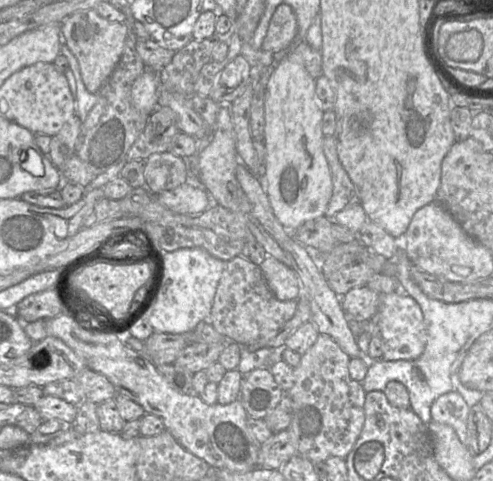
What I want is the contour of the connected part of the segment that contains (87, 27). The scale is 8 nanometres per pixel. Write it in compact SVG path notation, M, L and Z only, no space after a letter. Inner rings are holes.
M95 9L75 12L61 22L63 43L77 58L83 83L90 93L98 93L113 73L122 57L128 32L126 23L110 22Z

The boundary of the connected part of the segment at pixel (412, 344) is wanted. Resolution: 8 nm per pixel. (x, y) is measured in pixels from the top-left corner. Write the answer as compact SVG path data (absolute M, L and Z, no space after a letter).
M397 290L381 296L379 304L382 358L387 361L418 359L427 344L427 328L420 305L409 295Z

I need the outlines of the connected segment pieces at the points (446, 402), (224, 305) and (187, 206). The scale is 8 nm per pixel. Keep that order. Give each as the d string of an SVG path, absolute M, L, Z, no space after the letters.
M455 391L439 396L431 406L432 420L451 426L467 448L469 409L462 395Z
M239 255L226 262L211 311L203 322L211 324L217 332L243 347L274 338L294 315L296 307L297 300L278 300L269 289L260 266Z
M187 183L155 195L162 205L179 214L201 214L208 207L207 190Z

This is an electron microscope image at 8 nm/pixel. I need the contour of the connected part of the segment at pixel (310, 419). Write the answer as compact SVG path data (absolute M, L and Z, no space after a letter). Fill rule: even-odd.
M319 334L315 343L301 356L299 365L294 368L294 384L285 392L292 401L292 416L287 431L296 449L295 455L312 463L325 462L331 457L345 458L361 434L366 392L360 382L350 377L350 359L329 335Z

